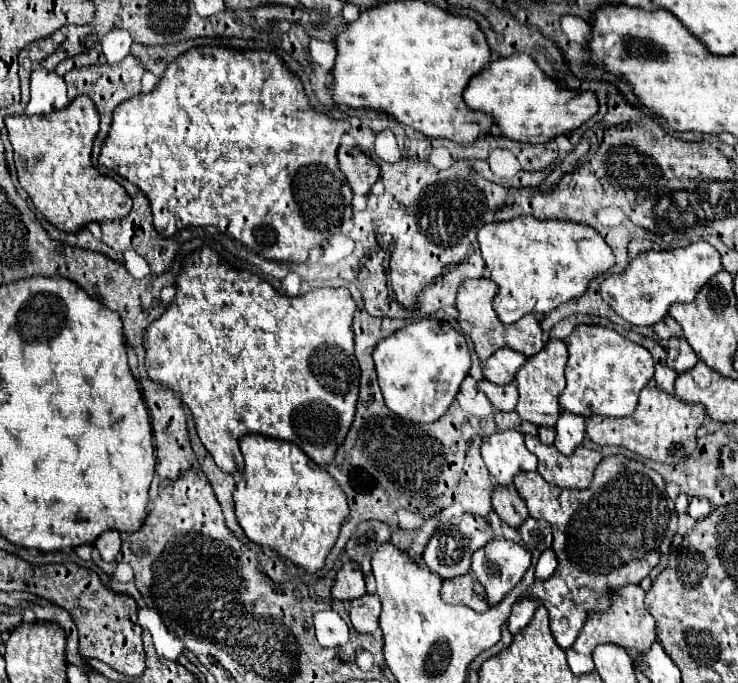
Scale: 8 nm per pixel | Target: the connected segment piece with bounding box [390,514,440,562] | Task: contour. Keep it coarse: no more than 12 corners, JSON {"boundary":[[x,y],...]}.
{"boundary":[[438,514],[420,528],[398,528],[392,544],[422,562],[422,552],[434,534]]}

